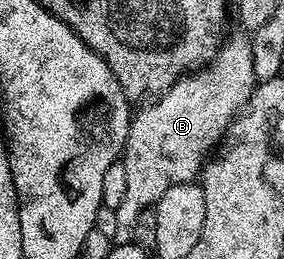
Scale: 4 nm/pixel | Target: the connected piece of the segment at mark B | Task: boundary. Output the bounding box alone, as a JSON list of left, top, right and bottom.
[116,32,256,242]

